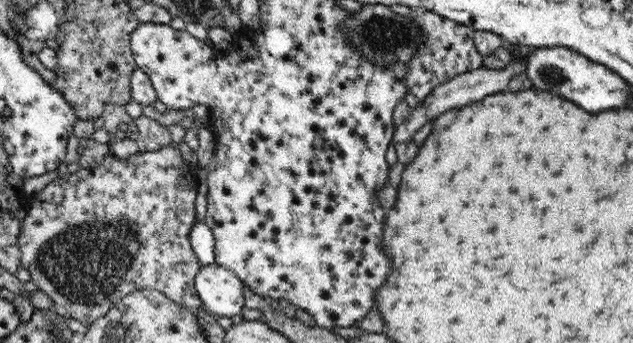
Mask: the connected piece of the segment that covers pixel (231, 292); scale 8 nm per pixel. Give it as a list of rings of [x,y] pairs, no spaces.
[[[216,262],[201,265],[194,284],[202,302],[201,307],[216,318],[232,318],[242,314],[246,307],[242,281],[231,270]]]

